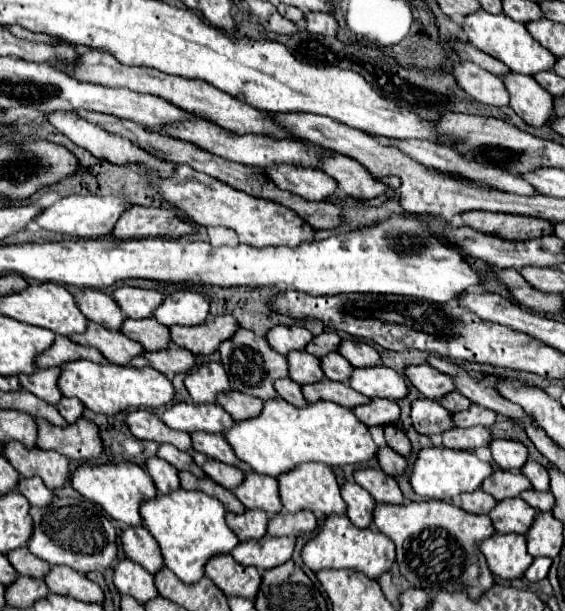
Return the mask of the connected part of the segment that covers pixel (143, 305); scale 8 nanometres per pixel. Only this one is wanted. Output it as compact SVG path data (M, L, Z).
M123 286L113 292L113 300L123 310L127 318L147 318L153 314L153 310L161 304L163 296L157 290L143 290L133 286Z

